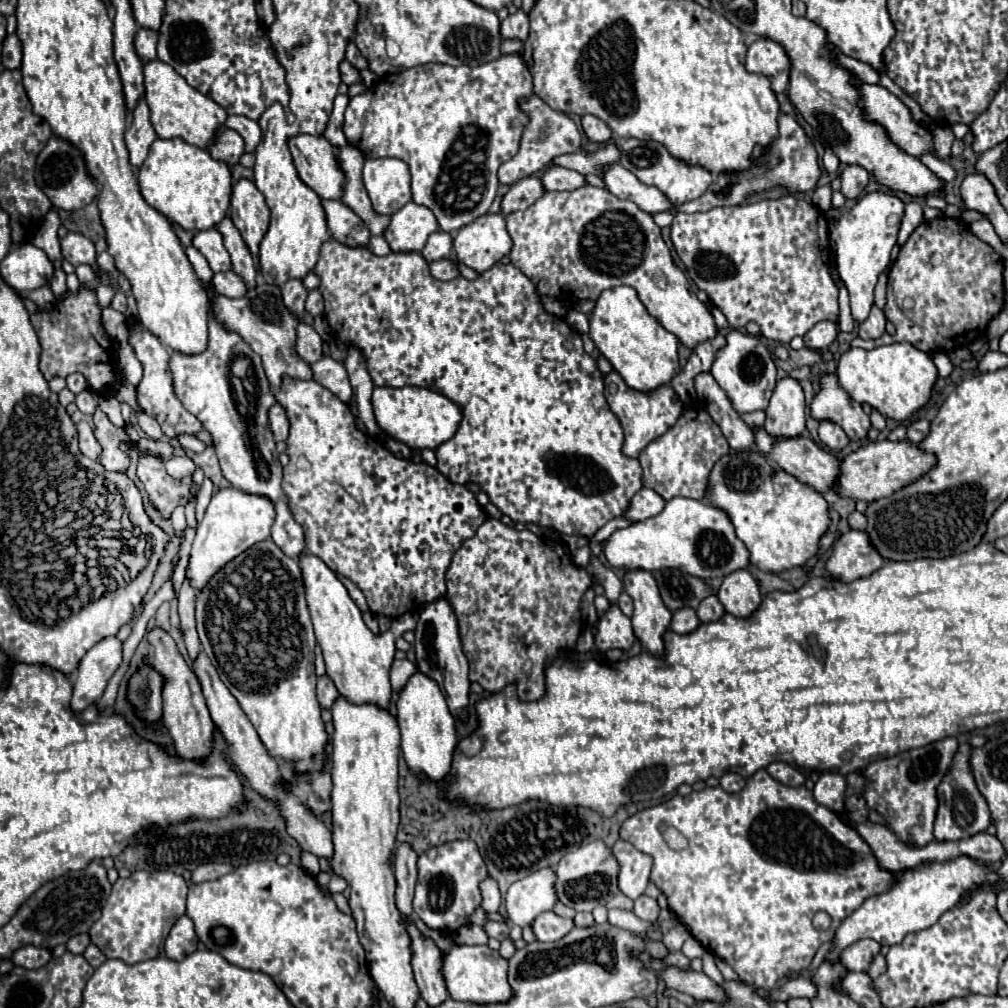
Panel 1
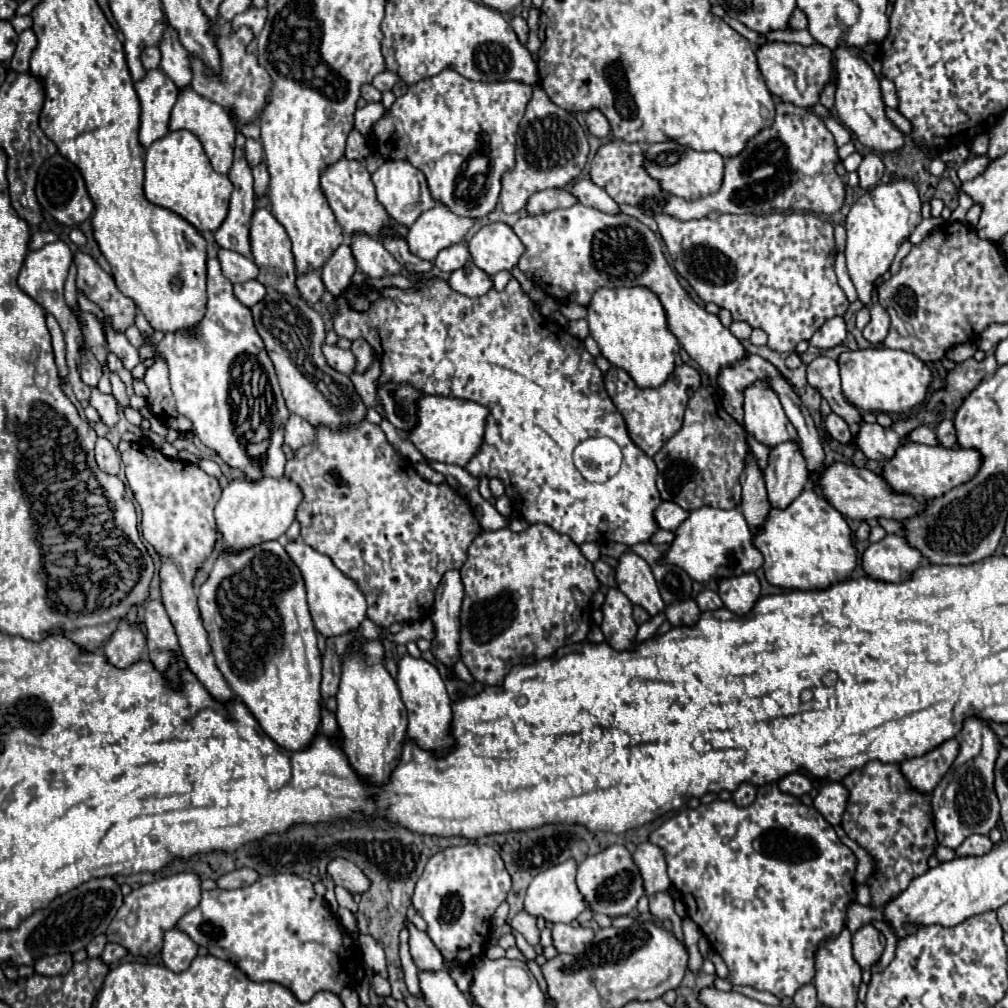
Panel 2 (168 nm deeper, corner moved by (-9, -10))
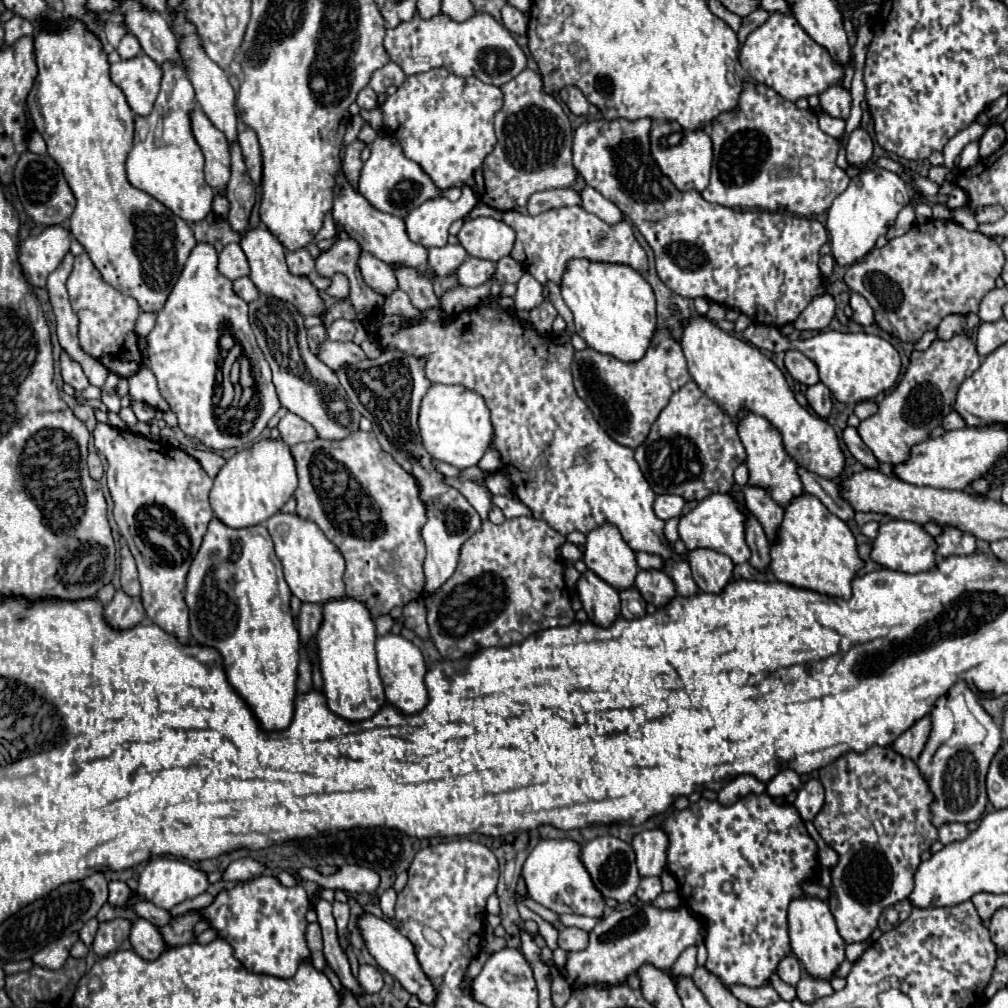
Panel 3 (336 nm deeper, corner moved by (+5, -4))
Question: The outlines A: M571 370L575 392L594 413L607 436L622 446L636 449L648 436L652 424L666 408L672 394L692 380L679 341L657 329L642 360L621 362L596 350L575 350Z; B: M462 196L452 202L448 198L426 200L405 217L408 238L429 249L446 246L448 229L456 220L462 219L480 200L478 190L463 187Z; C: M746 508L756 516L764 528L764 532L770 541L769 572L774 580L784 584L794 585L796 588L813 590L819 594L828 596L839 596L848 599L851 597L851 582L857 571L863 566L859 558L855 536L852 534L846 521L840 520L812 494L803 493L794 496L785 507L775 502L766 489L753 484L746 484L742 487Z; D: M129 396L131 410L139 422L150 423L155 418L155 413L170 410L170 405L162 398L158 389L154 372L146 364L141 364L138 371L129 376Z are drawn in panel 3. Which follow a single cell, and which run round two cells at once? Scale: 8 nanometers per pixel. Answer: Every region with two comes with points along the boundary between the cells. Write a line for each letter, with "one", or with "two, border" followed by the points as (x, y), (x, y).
A: one
B: one
C: two, border (785, 507), (774, 538), (770, 541)
D: two, border (131, 399), (141, 400), (157, 410)

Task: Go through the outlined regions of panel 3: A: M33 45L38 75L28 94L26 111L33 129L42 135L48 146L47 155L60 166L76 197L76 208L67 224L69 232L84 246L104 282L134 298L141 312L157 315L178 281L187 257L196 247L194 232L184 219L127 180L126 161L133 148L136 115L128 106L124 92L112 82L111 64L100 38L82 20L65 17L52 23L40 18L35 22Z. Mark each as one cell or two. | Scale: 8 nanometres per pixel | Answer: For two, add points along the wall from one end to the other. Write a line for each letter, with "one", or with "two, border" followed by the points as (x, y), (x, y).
A: one

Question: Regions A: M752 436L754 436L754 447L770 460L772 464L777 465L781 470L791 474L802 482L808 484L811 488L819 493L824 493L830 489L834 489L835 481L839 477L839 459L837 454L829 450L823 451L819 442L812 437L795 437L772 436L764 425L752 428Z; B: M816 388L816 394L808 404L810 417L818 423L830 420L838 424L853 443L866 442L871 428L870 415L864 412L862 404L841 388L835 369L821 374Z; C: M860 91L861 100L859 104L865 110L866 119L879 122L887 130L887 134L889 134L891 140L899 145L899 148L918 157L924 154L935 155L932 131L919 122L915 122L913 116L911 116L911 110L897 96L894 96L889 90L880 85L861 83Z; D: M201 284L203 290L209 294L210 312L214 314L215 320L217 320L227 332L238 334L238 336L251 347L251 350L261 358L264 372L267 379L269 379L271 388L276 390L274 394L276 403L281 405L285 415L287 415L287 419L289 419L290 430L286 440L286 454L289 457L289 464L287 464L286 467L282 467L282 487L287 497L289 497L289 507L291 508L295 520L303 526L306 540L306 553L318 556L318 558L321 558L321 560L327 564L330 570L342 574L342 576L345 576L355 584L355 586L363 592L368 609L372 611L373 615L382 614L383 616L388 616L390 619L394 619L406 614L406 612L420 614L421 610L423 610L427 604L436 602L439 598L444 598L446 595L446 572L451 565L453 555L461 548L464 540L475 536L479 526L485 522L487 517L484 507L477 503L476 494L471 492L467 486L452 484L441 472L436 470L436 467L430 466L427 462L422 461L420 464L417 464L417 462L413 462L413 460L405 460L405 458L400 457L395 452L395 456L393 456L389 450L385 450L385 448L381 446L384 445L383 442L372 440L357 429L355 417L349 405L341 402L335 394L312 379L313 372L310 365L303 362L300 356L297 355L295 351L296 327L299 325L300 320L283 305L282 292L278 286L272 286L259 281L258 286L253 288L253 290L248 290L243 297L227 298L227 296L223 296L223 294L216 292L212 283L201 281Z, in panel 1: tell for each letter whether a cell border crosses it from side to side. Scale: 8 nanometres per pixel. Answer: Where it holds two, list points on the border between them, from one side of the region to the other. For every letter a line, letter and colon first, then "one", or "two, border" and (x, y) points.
A: one
B: one
C: one
D: two, border (311, 379), (299, 379), (285, 374), (281, 378), (277, 390)

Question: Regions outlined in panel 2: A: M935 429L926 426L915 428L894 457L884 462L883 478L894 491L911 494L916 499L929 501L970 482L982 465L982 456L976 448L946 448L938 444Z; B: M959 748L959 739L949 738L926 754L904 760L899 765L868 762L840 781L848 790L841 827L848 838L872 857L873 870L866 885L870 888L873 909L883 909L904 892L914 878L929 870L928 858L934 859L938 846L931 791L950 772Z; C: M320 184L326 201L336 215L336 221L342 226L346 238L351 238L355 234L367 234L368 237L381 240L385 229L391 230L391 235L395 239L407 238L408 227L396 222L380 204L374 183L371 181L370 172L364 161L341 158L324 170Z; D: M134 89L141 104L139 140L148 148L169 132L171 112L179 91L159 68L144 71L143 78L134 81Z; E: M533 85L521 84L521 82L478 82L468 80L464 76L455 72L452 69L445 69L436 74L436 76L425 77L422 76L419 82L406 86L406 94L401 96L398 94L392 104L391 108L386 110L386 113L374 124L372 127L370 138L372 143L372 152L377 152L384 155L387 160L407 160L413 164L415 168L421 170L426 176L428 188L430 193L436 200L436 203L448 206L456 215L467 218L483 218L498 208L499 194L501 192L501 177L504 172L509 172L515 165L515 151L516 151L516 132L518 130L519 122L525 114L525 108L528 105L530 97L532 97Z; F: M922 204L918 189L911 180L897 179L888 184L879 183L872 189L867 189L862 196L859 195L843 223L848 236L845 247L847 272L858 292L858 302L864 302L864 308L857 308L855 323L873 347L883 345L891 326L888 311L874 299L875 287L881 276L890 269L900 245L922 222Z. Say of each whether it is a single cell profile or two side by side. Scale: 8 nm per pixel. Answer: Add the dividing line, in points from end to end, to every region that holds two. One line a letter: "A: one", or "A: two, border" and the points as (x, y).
A: two, border (907, 441), (911, 440), (931, 445), (937, 444)
B: two, border (899, 765), (901, 772), (914, 788), (919, 791), (930, 792)
C: one
D: one
E: one
F: two, border (874, 299), (868, 305), (868, 321), (862, 328), (863, 330)

